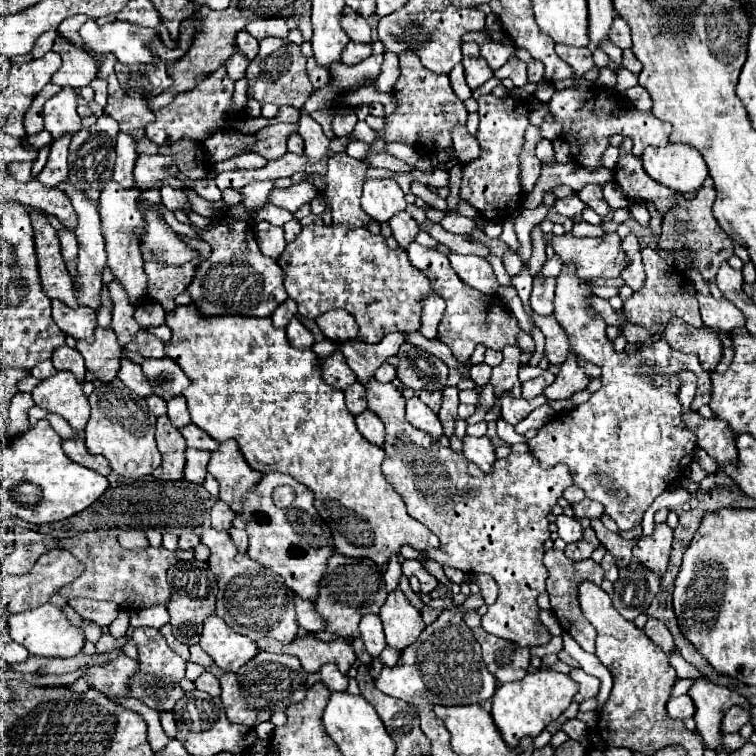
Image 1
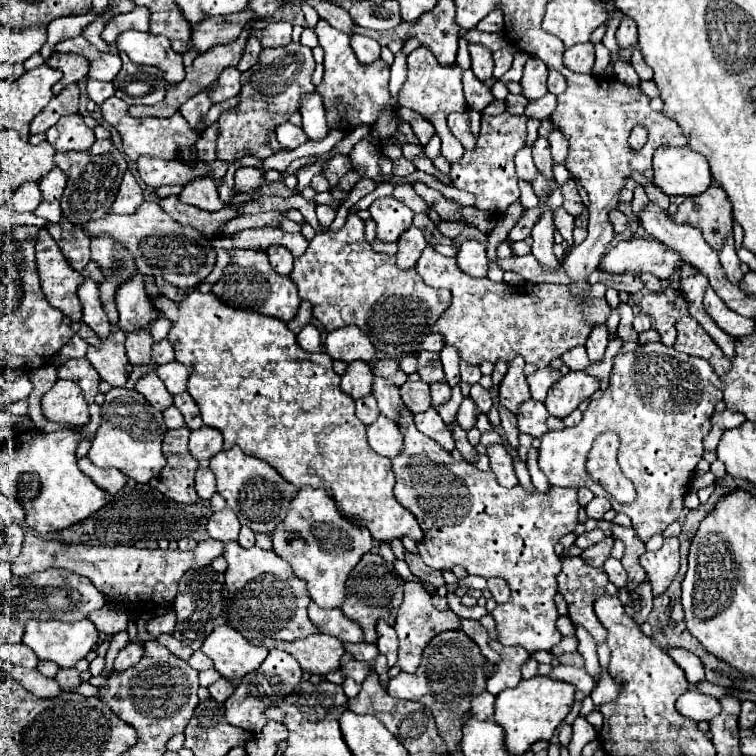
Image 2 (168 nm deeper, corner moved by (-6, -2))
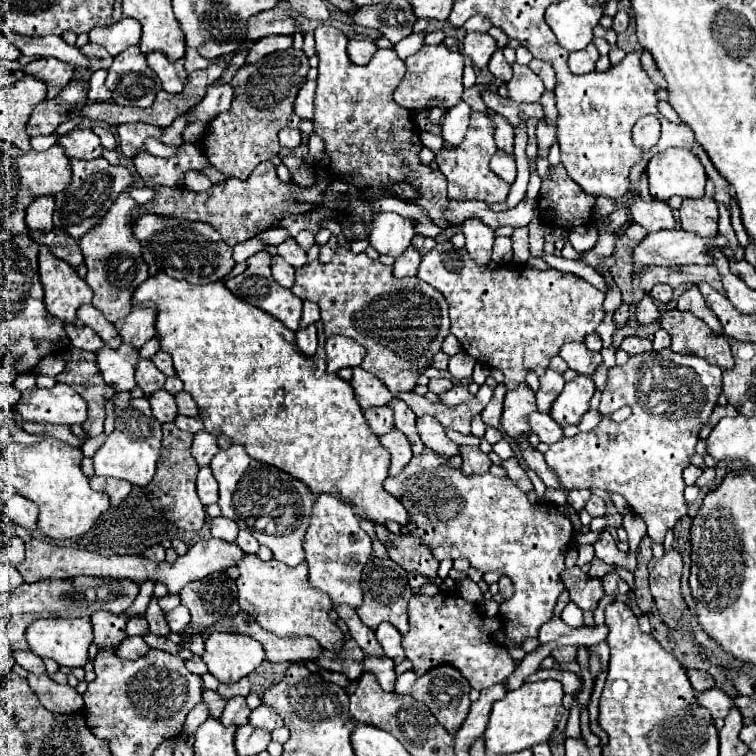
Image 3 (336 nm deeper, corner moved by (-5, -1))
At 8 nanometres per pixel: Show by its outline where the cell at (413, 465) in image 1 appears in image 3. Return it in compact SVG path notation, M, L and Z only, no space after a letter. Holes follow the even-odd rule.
M423 450L421 454L413 456L399 476L389 476L385 480L385 490L395 496L411 516L411 522L403 526L401 532L421 538L429 546L435 560L457 560L463 556L471 562L473 568L483 574L501 572L503 576L509 576L515 586L515 594L499 606L499 612L505 612L499 614L503 630L515 644L521 644L527 638L537 638L539 628L553 618L555 602L565 590L559 576L565 570L563 560L567 548L571 546L573 524L559 506L553 506L549 502L531 504L527 500L527 494L521 492L507 476L497 478L489 472L483 476L467 476L461 468L453 468L449 464L449 458L439 456L431 450Z

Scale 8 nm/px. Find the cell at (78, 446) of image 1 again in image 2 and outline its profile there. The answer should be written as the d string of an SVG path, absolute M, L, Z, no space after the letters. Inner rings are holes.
M88 457L78 459L78 467L84 475L88 475L100 489L104 489L110 495L116 495L124 485L126 485L126 477L118 471L118 469L100 469L96 465L92 465L92 461Z

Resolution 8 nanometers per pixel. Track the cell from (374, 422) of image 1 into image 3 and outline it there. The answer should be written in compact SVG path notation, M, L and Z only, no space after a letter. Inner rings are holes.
M393 428L391 432L379 436L379 442L389 450L391 454L391 466L389 466L389 474L397 476L401 472L401 468L411 460L413 452L411 452L411 444L409 440L397 430Z

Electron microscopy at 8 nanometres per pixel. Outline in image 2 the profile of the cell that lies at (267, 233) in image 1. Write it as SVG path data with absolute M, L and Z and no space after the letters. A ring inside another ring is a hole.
M278 245L268 247L268 257L270 257L270 263L272 263L272 267L274 267L276 273L280 273L280 275L290 275L294 257L290 255L290 251L288 251L286 247L278 247Z

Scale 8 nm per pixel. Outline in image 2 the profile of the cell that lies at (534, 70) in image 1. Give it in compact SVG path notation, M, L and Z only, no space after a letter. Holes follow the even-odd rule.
M530 57L524 65L524 75L520 79L522 95L530 101L544 97L548 93L546 91L546 77L548 77L548 67L538 57Z

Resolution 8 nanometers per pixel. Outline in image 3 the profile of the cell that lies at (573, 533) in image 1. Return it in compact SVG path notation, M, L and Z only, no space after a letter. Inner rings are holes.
M607 530L599 532L599 538L597 538L597 542L593 544L593 548L595 548L595 556L601 558L603 562L615 564L615 566L625 566L629 572L635 570L635 564L637 564L637 562L635 562L635 554L627 556L625 552L619 552L619 550L615 548L615 540L611 538L611 534L609 534Z

